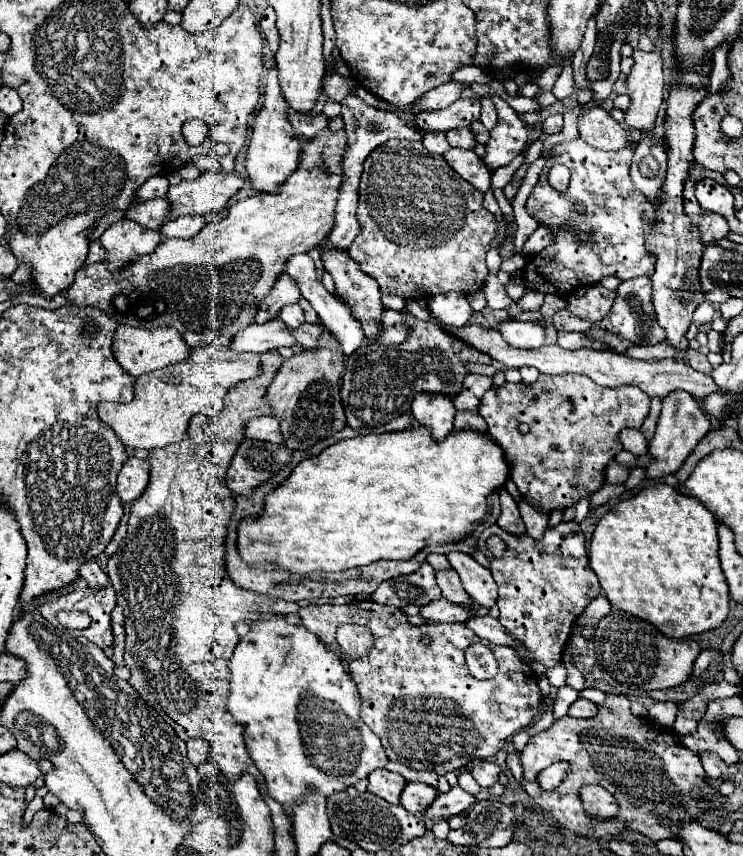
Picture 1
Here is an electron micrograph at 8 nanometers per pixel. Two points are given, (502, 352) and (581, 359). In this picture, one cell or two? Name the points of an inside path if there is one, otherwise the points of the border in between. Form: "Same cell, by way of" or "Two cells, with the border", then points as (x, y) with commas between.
Same cell, by way of (542, 356)

